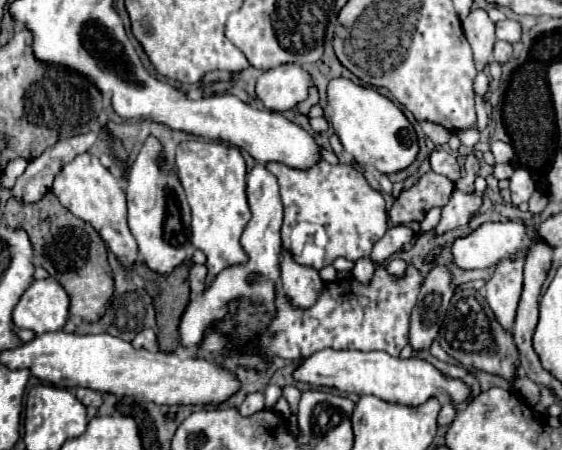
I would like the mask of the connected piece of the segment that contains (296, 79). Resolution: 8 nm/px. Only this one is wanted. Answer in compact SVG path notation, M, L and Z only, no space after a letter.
M282 64L262 72L256 82L256 96L268 110L284 112L308 98L310 74L298 64Z

